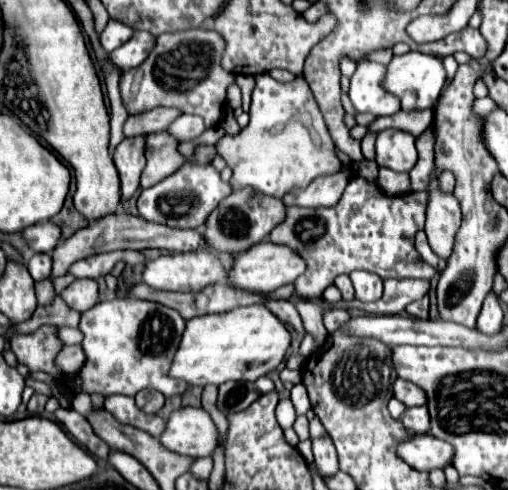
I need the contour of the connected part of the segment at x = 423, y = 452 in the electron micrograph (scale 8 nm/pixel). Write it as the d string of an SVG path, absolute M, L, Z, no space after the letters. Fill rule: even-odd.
M411 432L405 442L399 442L397 454L415 470L431 470L451 464L453 448L449 442L443 442L431 434Z

